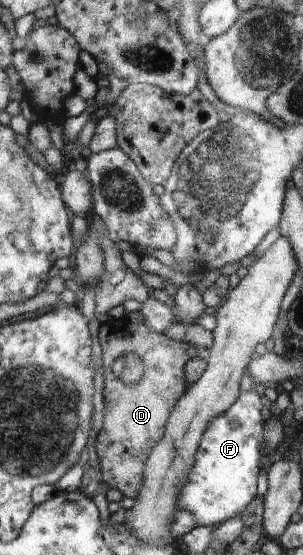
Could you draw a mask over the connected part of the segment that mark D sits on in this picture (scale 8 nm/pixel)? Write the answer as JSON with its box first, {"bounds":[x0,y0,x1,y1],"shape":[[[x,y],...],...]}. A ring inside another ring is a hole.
{"bounds":[95,318,196,498],"shape":[[[109,318],[99,327],[99,340],[103,356],[105,404],[104,425],[97,434],[95,445],[99,470],[105,486],[117,488],[124,497],[138,498],[145,478],[145,464],[154,447],[165,436],[169,416],[184,396],[184,364],[196,356],[196,347],[175,341],[150,330],[144,323],[132,323],[127,318]],[[132,351],[144,362],[144,375],[138,383],[125,384],[115,378],[112,363]]]}

